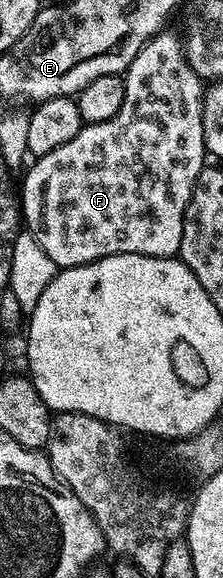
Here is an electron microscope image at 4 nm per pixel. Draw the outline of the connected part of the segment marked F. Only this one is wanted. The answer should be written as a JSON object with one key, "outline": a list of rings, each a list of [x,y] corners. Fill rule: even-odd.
{"outline":[[[161,31],[155,34],[138,54],[132,59],[130,68],[124,77],[126,94],[123,105],[114,117],[104,122],[94,124],[83,124],[79,131],[68,143],[56,147],[48,155],[37,158],[34,166],[26,173],[26,182],[20,185],[20,213],[23,218],[30,221],[38,221],[32,226],[34,238],[40,242],[46,257],[51,266],[70,269],[74,265],[82,265],[82,251],[90,251],[90,255],[96,255],[96,261],[120,255],[121,253],[139,253],[149,257],[173,257],[182,247],[182,221],[186,218],[186,208],[190,206],[190,196],[194,193],[194,184],[204,168],[207,160],[206,144],[204,143],[204,127],[202,126],[202,102],[204,100],[204,81],[194,72],[194,68],[186,62],[184,45],[181,40],[168,34],[168,31]]]}

